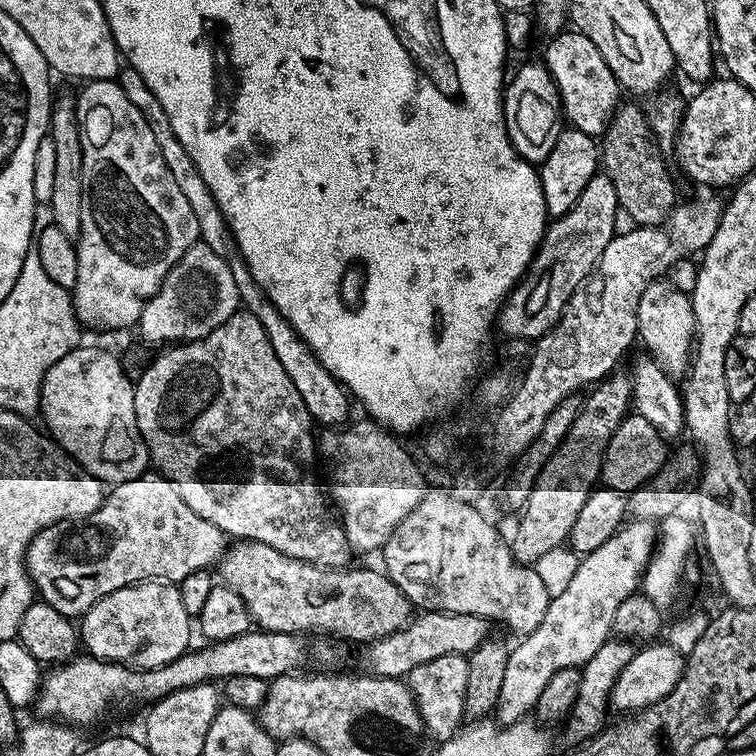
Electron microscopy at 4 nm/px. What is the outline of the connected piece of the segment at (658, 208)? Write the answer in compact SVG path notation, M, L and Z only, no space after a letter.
M623 103L612 116L600 140L600 164L614 184L620 209L630 214L637 227L660 227L668 220L678 197L665 155L652 135L647 113L634 104Z

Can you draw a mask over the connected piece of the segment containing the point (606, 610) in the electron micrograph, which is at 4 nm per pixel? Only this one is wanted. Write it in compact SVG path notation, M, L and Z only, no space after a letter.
M633 519L618 529L609 540L602 542L598 550L581 559L578 570L574 572L574 578L570 578L570 582L566 584L566 590L549 599L546 618L542 618L542 626L538 626L538 630L516 642L520 644L511 645L500 700L494 711L495 719L501 725L507 726L525 719L535 709L542 690L546 690L546 682L550 682L550 678L554 678L558 670L583 669L584 665L590 662L590 658L594 658L594 654L601 650L603 644L613 635L612 623L618 606L622 604L623 599L635 595L641 587L644 572L648 569L652 553L656 550L657 539L658 528L653 521Z

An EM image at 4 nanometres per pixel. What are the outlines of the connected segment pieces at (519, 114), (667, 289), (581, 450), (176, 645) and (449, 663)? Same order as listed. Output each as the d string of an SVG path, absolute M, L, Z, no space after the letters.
M543 62L524 64L516 72L516 77L507 81L504 90L504 125L514 150L523 160L539 166L554 150L554 142L566 130L564 107L560 104L560 91Z
M657 278L646 286L638 302L639 343L649 348L650 356L659 364L667 376L680 378L687 373L690 357L696 339L696 323L689 293L678 289L664 278Z
M618 373L605 377L587 393L589 396L583 399L578 417L570 426L566 438L535 479L530 498L521 509L522 516L516 532L510 538L512 554L520 564L534 566L547 551L561 547L567 541L578 511L582 510L583 503L597 485L605 448L632 404L631 379L626 374Z
M145 582L131 584L128 588L114 590L114 594L106 594L90 610L84 613L78 624L78 640L87 655L99 660L109 660L112 664L124 664L128 668L157 668L163 664L174 662L182 653L189 651L193 643L194 620L186 614L182 607L182 594L179 587L172 582Z
M442 654L442 658L422 662L422 666L414 666L414 670L408 672L406 683L412 692L412 701L416 703L416 712L420 715L420 721L426 726L428 735L433 741L451 740L465 723L464 707L469 671L468 656Z

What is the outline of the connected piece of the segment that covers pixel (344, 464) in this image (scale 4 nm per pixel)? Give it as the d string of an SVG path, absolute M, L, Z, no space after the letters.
M370 418L349 423L340 431L323 429L316 446L330 470L331 501L337 510L347 542L355 553L381 551L402 519L427 496L426 480L391 431Z

